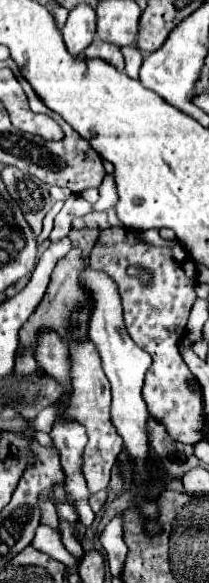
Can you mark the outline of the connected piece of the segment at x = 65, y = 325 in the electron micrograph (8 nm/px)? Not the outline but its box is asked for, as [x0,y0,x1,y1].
[20,249,92,351]

